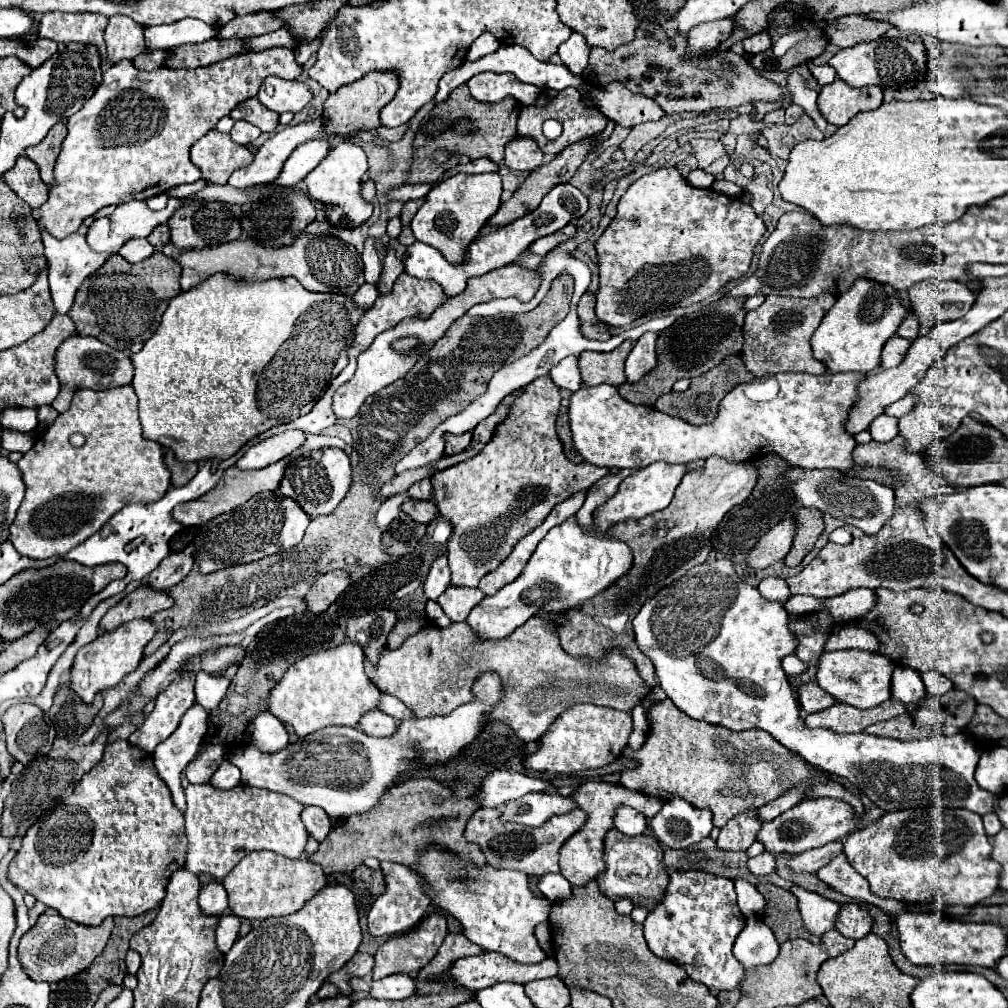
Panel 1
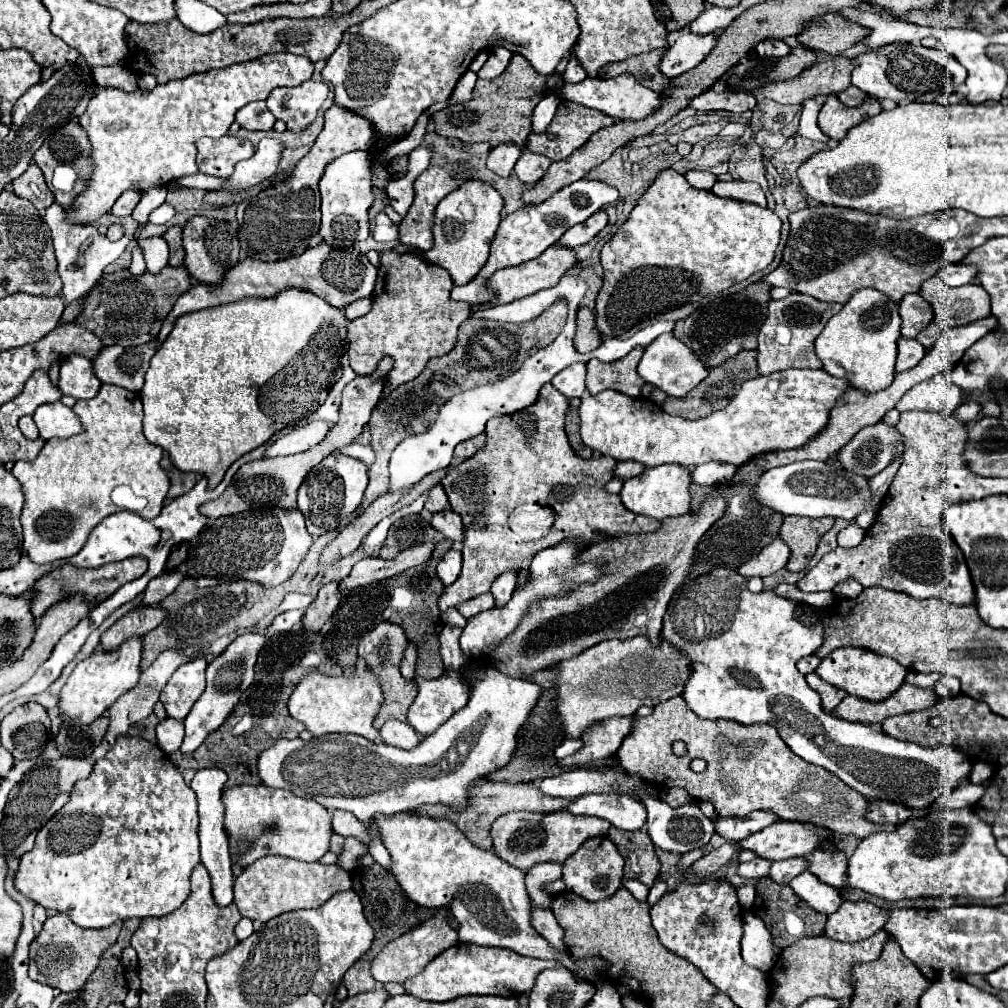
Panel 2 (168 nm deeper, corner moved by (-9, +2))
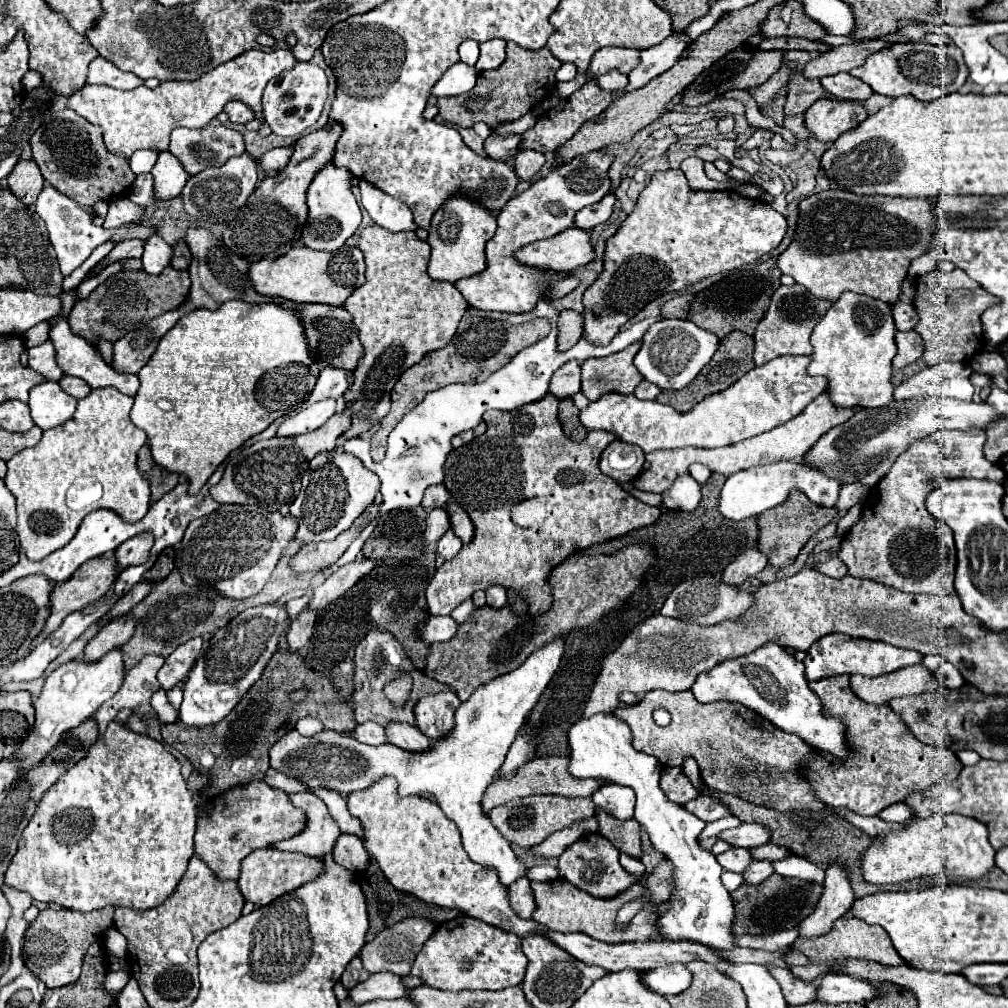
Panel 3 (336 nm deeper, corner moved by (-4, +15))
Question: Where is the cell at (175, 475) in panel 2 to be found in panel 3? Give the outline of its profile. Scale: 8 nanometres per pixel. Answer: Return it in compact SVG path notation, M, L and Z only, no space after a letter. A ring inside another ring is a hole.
M148 443L142 445L142 449L138 451L138 471L150 481L152 501L158 501L162 495L166 495L170 489L174 489L180 479L176 473L170 473L152 461Z

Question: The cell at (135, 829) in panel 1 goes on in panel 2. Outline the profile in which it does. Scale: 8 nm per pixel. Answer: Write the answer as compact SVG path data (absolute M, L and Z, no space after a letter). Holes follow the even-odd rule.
M119 736L115 746L101 760L95 762L91 776L85 778L85 780L79 780L73 786L69 802L39 830L33 850L23 854L23 858L21 858L21 864L19 864L19 870L17 870L17 876L15 876L15 888L19 892L23 892L27 898L31 898L33 902L37 902L37 904L41 904L41 906L45 906L49 910L69 914L71 920L77 926L83 926L83 928L107 928L107 926L115 924L117 920L149 918L149 916L157 916L159 918L159 916L171 914L189 896L189 876L191 876L193 868L201 862L201 858L199 858L197 824L199 824L197 796L183 782L183 776L171 764L171 760L165 756L165 752L157 744L147 742L141 736Z

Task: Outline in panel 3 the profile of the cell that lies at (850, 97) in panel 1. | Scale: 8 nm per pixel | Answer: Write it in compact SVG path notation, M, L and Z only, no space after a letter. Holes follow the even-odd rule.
M820 99L804 113L804 125L816 141L834 143L842 133L854 129L868 117L858 101L830 101Z

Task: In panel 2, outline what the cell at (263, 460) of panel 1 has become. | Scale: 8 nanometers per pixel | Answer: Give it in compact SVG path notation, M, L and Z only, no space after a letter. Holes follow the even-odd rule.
M319 420L311 422L307 426L295 428L285 436L279 436L265 452L265 458L277 458L277 456L289 456L289 454L299 454L309 450L311 446L319 444L329 432L329 424Z

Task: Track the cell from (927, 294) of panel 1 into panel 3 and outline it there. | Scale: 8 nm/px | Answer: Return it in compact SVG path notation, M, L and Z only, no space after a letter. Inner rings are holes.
M934 269L918 277L914 297L918 323L914 331L920 333L920 337L924 339L926 351L922 355L922 361L926 365L938 365L942 361L968 363L970 357L976 357L984 349L980 317L988 307L994 305L998 305L998 299L986 293L962 269L954 269L952 273L942 273Z

